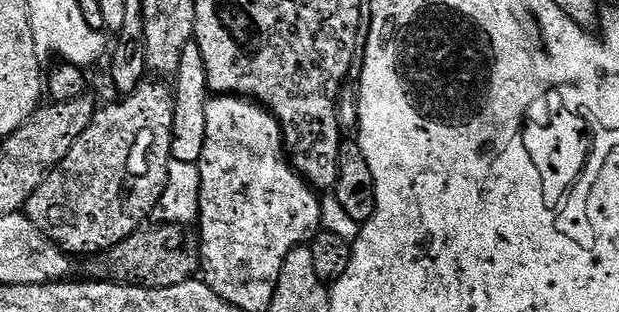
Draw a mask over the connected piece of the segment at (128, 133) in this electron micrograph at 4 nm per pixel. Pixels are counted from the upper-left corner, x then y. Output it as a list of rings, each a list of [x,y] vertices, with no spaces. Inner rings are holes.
[[[145,80],[132,94],[124,94],[118,100],[120,102],[111,102],[108,106],[100,105],[98,109],[96,109],[89,128],[85,128],[85,132],[81,132],[81,136],[77,136],[77,144],[73,144],[73,148],[69,148],[65,160],[61,160],[57,163],[50,174],[47,175],[47,179],[39,185],[37,192],[33,192],[33,196],[29,196],[25,207],[28,220],[30,220],[46,238],[53,240],[62,250],[67,251],[68,255],[71,256],[76,256],[75,254],[98,256],[113,249],[117,244],[121,244],[121,240],[128,238],[130,234],[135,233],[136,230],[140,229],[140,227],[148,221],[146,218],[149,217],[150,214],[152,217],[152,215],[156,213],[159,200],[165,190],[165,184],[169,176],[169,164],[173,161],[171,156],[171,133],[173,132],[173,116],[175,115],[174,89],[163,80]]]

